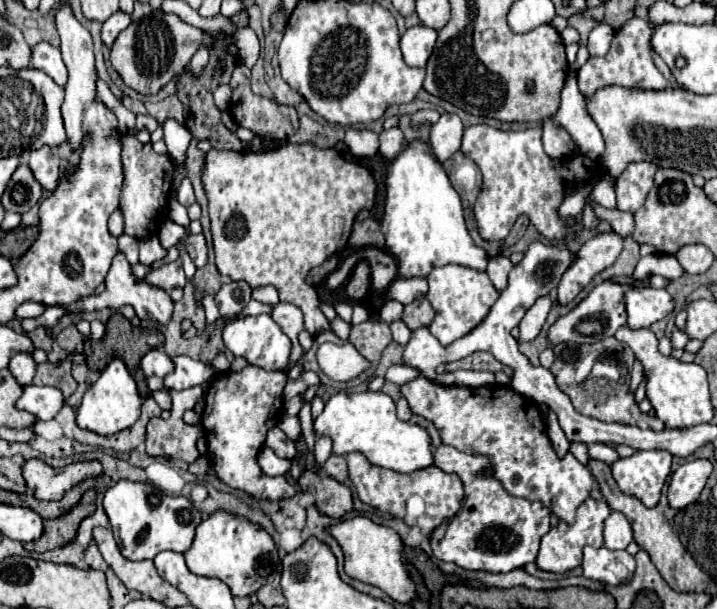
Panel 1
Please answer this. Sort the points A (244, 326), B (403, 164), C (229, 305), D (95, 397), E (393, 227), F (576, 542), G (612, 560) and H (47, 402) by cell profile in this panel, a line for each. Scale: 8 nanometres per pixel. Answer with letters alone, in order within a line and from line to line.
A
B E
C
D
F
G
H

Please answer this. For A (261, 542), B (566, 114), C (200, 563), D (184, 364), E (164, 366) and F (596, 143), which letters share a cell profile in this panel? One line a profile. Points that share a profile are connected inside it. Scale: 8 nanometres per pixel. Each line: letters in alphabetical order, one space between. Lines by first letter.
A C
B F
D
E

